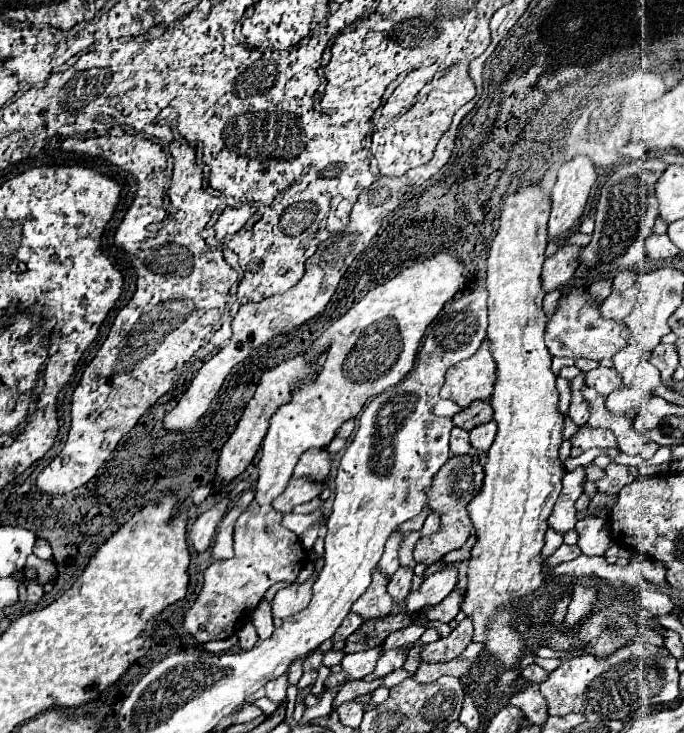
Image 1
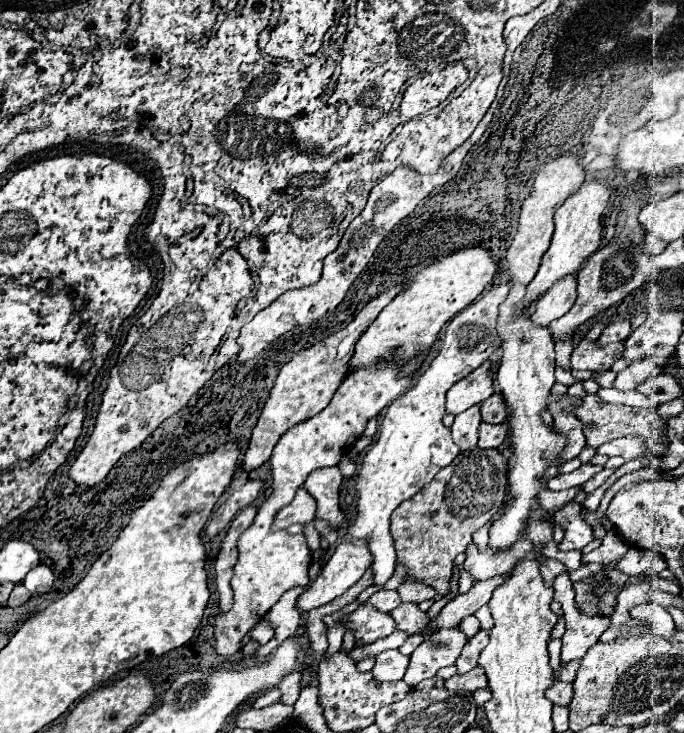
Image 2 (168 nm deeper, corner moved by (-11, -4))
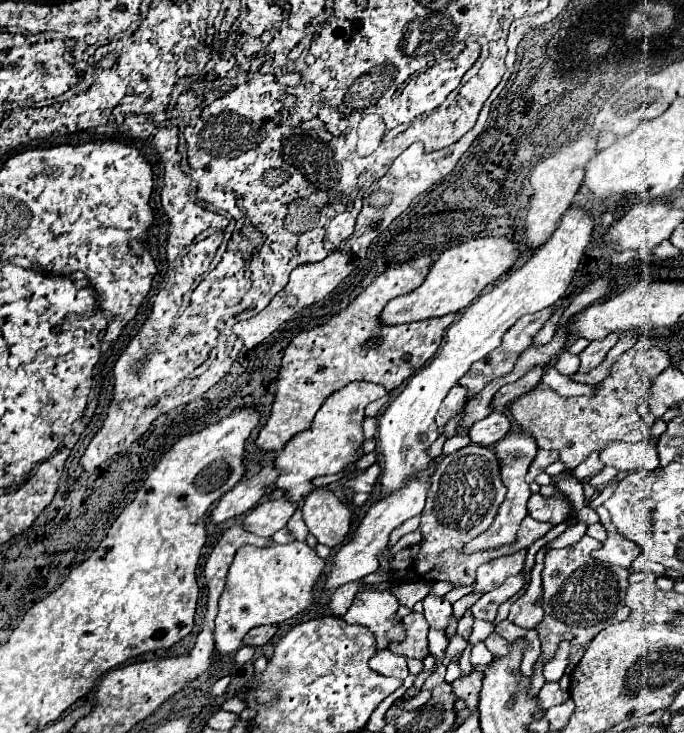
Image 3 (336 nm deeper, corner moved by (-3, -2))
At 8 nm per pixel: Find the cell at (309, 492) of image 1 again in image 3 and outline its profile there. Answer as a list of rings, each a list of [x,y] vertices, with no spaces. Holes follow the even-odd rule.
[[[286,498],[280,500],[266,500],[254,510],[250,510],[242,522],[244,530],[256,534],[256,536],[266,536],[270,538],[274,532],[284,528],[290,520],[290,516],[296,512],[298,504],[290,502]]]

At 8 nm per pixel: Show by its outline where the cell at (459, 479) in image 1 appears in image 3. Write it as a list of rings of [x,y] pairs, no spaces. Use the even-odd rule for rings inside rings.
[[[470,444],[454,454],[448,454],[438,466],[438,470],[432,474],[432,486],[428,490],[426,506],[422,510],[422,524],[420,524],[420,532],[424,540],[412,548],[400,550],[392,560],[386,560],[388,552],[384,552],[380,556],[380,570],[376,574],[366,576],[364,582],[366,584],[376,584],[382,580],[408,582],[408,578],[414,578],[414,580],[428,580],[428,582],[458,580],[454,582],[454,586],[472,584],[479,566],[532,546],[538,538],[542,538],[548,530],[554,528],[548,522],[536,522],[527,516],[520,525],[514,544],[505,545],[494,551],[479,552],[477,555],[464,554],[462,548],[472,538],[476,538],[476,534],[482,534],[484,530],[488,530],[502,500],[504,500],[504,484],[500,482],[500,466],[494,452],[490,452],[484,446]]]

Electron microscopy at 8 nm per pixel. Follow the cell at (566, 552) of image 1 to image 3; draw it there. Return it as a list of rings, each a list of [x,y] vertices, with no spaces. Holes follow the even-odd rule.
[[[620,534],[608,536],[606,542],[602,544],[600,550],[592,552],[592,556],[600,562],[610,562],[614,566],[622,566],[622,568],[630,568],[630,564],[634,562],[634,558],[640,554],[640,546],[636,546],[634,542],[622,538]]]

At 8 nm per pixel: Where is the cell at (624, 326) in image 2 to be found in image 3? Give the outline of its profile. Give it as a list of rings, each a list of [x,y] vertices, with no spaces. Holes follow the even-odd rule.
[[[610,334],[606,336],[606,340],[602,342],[590,342],[586,350],[582,350],[578,356],[580,356],[580,372],[590,372],[592,368],[596,368],[604,358],[606,354],[610,352],[610,348],[618,342],[618,334]]]

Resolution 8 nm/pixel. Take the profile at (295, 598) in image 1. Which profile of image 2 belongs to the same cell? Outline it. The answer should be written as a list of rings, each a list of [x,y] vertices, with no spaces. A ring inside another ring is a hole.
[[[362,540],[340,542],[324,564],[320,576],[298,596],[296,608],[310,612],[322,604],[332,602],[336,596],[346,592],[372,564],[372,554]]]

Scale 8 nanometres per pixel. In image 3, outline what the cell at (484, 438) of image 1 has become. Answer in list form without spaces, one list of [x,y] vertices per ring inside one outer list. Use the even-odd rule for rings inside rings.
[[[492,412],[488,418],[474,422],[472,428],[468,430],[468,436],[474,444],[480,446],[490,446],[502,440],[510,432],[510,420],[504,412]]]

